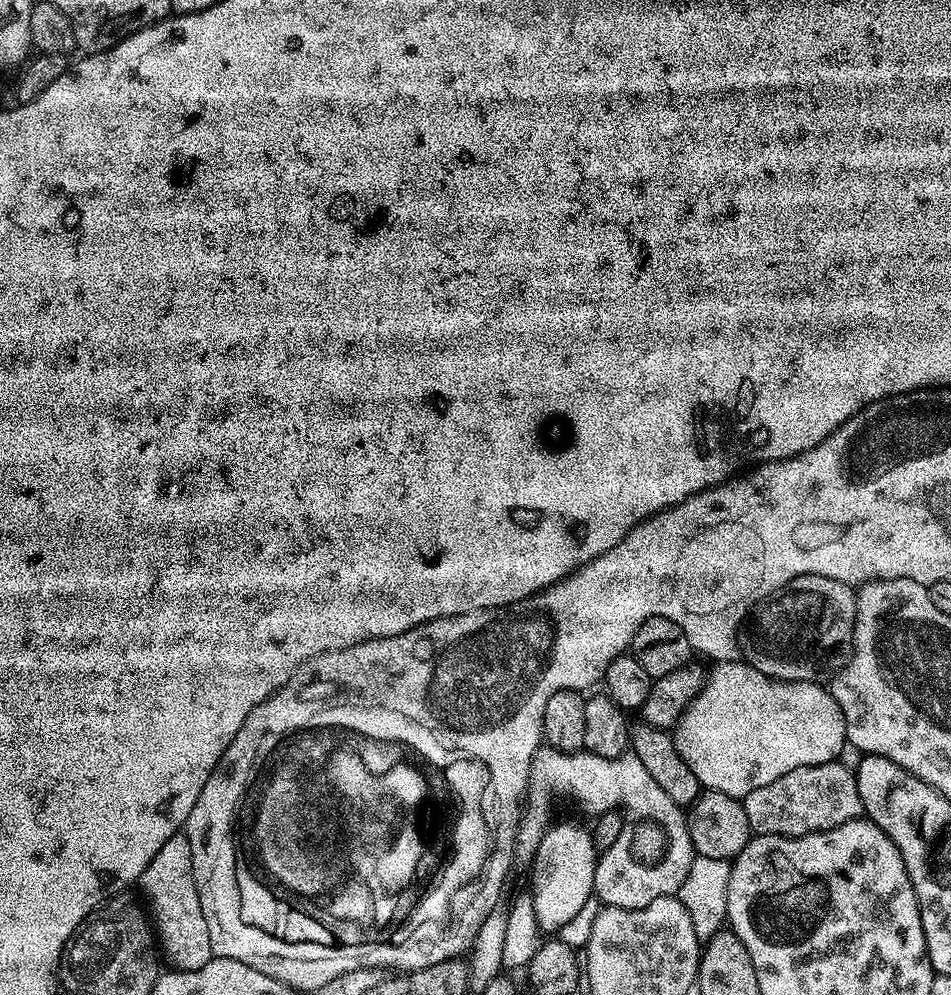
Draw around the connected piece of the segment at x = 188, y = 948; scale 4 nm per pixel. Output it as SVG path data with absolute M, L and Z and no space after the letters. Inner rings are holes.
M177 834L154 854L150 866L140 875L138 888L144 891L146 899L152 903L150 916L154 921L154 931L158 937L162 956L177 972L193 972L206 964L210 951L206 917L201 915L200 903L194 890L194 866L190 858L188 837Z

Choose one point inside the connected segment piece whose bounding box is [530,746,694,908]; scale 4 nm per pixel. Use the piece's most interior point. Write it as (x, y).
(650, 859)

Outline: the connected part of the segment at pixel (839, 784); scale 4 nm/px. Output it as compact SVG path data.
M838 762L798 766L798 770L782 774L770 786L758 786L758 790L743 797L742 803L757 836L810 836L864 816L856 773Z

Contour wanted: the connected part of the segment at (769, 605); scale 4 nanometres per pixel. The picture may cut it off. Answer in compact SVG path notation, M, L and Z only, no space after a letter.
M806 574L794 578L786 587L768 599L761 600L752 609L740 633L740 651L743 659L754 670L766 674L770 680L785 682L805 680L811 684L827 681L846 663L845 657L832 656L832 651L839 646L843 636L845 641L851 642L856 634L857 597L858 592L853 585L843 584L834 578L818 574Z

